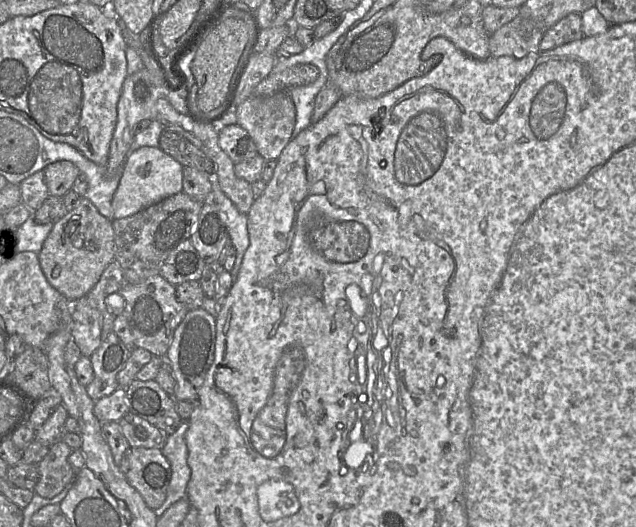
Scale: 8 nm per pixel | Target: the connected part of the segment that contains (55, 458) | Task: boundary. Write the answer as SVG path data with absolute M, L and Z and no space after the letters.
M62 440L49 447L48 453L37 464L39 479L33 492L43 498L53 498L74 480L76 471L68 457L72 449Z

